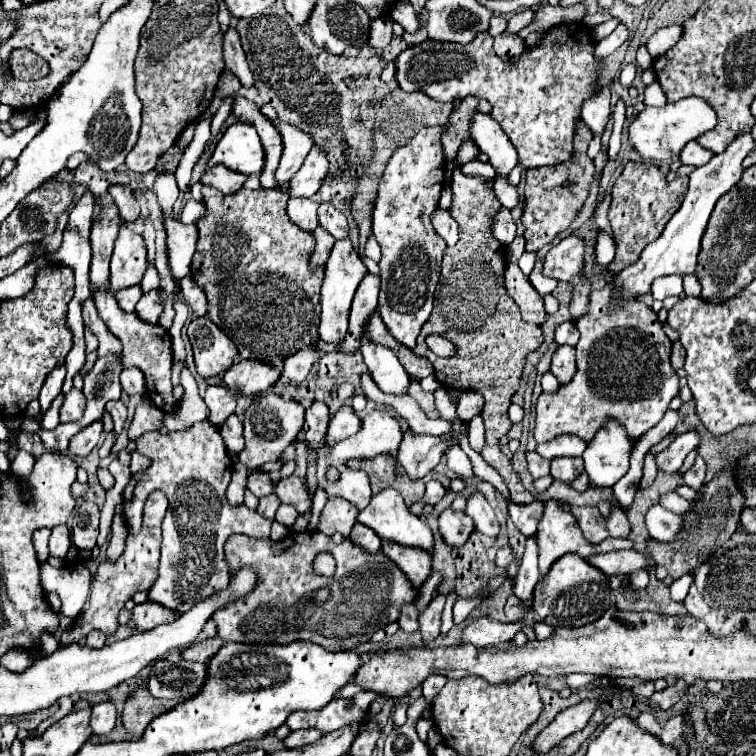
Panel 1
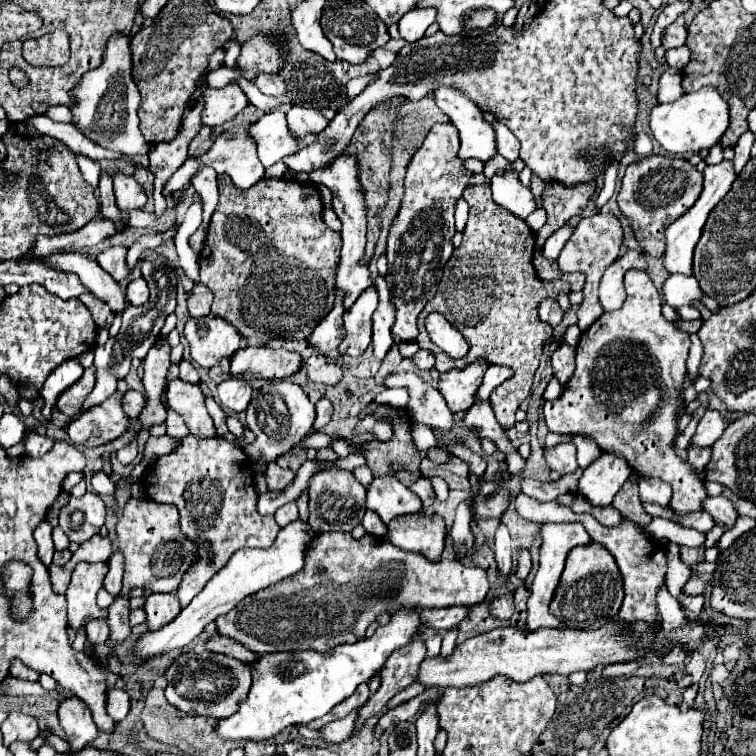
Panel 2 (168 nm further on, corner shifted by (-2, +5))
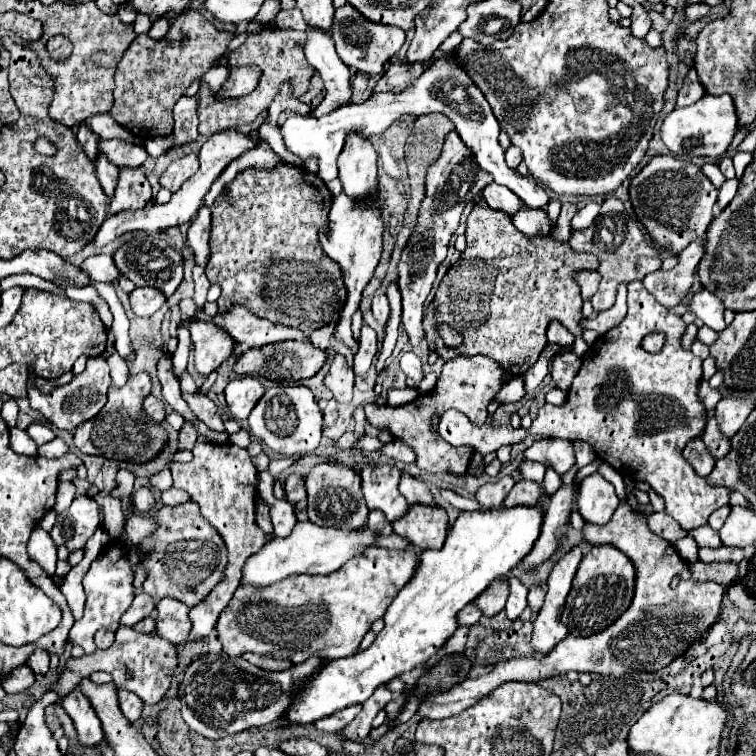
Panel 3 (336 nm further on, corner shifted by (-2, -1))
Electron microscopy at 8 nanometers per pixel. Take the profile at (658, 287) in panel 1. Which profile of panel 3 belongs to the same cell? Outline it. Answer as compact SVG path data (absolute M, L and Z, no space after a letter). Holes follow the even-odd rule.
M701 290L697 294L691 296L691 302L689 302L689 310L697 314L697 318L703 320L705 326L713 328L715 332L721 332L725 324L723 320L723 312L725 312L725 306L719 298L715 298L711 292L707 290Z

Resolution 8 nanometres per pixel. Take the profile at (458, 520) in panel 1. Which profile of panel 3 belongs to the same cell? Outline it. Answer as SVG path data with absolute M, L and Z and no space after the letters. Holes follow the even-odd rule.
M521 480L513 486L509 496L505 498L505 508L513 508L519 504L533 506L541 498L541 494L543 494L543 484L535 484L533 480Z

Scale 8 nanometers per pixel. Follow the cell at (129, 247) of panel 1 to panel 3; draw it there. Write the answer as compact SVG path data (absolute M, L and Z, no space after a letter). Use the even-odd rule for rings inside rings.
M97 254L97 256L89 256L83 260L83 264L79 266L85 274L89 274L89 278L97 280L97 282L113 282L119 276L119 270L113 264L113 258L109 254Z

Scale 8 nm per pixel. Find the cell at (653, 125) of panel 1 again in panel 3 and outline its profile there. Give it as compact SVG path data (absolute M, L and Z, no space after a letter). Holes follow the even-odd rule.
M705 94L701 100L697 100L691 106L685 108L675 108L663 122L661 128L661 138L665 146L677 154L677 156L713 156L721 158L733 136L737 132L737 112L731 96L711 96Z

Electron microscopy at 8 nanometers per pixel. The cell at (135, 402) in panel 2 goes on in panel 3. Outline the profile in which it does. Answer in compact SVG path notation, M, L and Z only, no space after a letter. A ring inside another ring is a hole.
M147 396L145 398L145 412L149 418L153 418L155 422L163 422L167 412L165 412L165 402L155 398L155 396Z

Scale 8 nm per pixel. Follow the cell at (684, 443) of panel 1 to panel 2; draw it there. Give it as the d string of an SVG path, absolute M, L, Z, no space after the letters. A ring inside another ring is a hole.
M707 410L705 416L697 424L693 438L689 440L689 448L691 446L699 446L699 448L711 446L711 442L715 442L723 434L725 428L727 428L727 420L723 418L723 414L719 414L717 410Z

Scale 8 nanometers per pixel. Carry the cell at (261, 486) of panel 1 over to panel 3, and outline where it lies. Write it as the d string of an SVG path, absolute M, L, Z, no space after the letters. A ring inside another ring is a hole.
M291 474L285 482L285 492L287 492L287 500L291 504L297 504L301 500L307 498L307 490L305 490L305 480L299 474Z

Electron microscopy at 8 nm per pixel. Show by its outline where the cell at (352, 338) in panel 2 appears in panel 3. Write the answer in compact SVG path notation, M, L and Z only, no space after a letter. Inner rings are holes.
M363 324L359 350L357 350L355 358L353 358L355 374L365 374L371 368L371 362L373 362L375 354L377 354L377 336L375 336L375 332L367 324Z

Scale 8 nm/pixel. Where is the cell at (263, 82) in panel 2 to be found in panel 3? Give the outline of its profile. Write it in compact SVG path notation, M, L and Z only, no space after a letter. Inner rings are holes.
M283 84L283 88L281 88L279 94L277 94L277 98L275 98L273 104L269 106L269 120L275 124L277 118L279 118L279 114L285 112L285 110L295 112L295 114L311 114L311 112L313 112L313 106L307 106L307 104L303 104L301 100L293 98L293 96L291 96L291 86Z

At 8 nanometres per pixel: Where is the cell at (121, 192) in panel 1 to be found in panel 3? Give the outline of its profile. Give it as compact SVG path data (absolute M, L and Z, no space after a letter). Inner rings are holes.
M121 168L119 184L109 204L109 214L145 208L153 198L145 168Z

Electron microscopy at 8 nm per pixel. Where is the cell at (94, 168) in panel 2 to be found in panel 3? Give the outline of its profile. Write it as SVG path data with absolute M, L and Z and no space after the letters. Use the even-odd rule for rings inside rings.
M81 124L81 126L77 128L77 140L79 140L81 146L85 148L87 156L89 156L91 160L95 160L97 154L99 154L99 146L97 146L99 138L95 136L95 132L93 132L87 124Z

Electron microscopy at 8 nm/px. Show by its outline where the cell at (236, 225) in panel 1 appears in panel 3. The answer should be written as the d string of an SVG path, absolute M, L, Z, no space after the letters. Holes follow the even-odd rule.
M277 164L271 170L263 170L263 168L247 168L243 172L239 172L235 176L235 180L229 184L229 192L227 194L219 194L219 198L213 202L211 206L211 258L207 262L205 274L209 278L211 284L219 284L221 286L221 296L217 300L219 304L219 312L227 312L233 304L241 304L247 306L255 316L259 318L267 318L273 324L285 324L285 326L295 326L299 330L303 330L305 334L325 326L325 324L333 324L335 320L339 320L339 312L343 310L343 304L347 300L347 288L343 284L343 274L341 268L335 260L331 260L319 244L317 232L319 228L323 228L327 224L327 214L331 208L331 192L327 190L325 182L319 180L317 174L305 170L305 168L297 168L291 164Z

